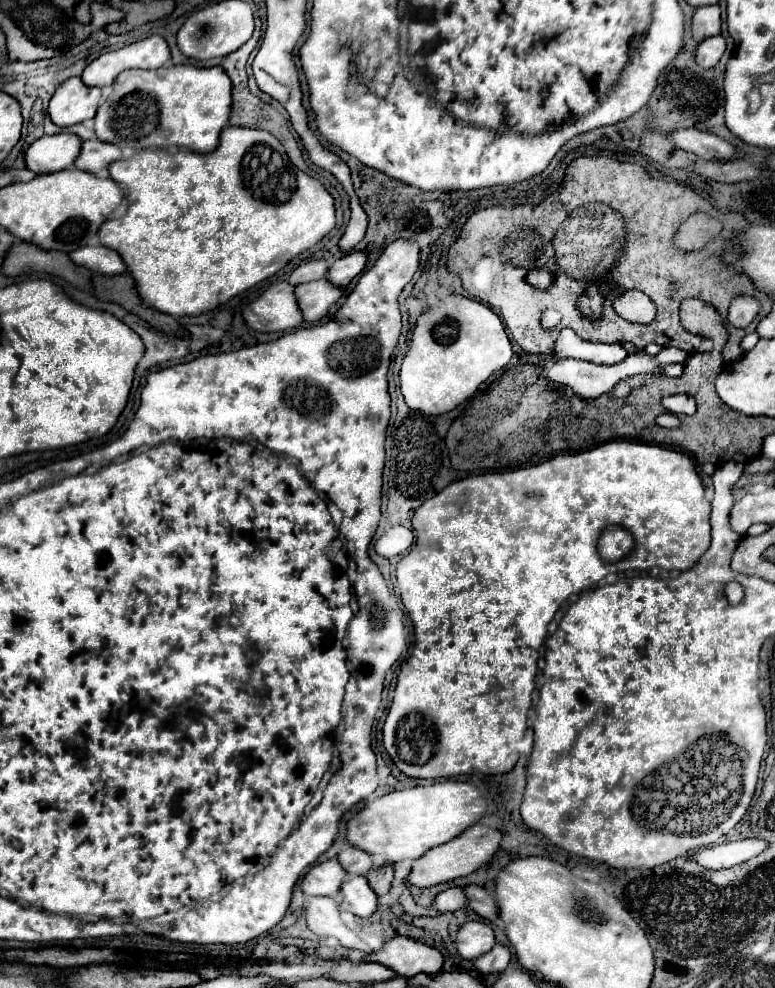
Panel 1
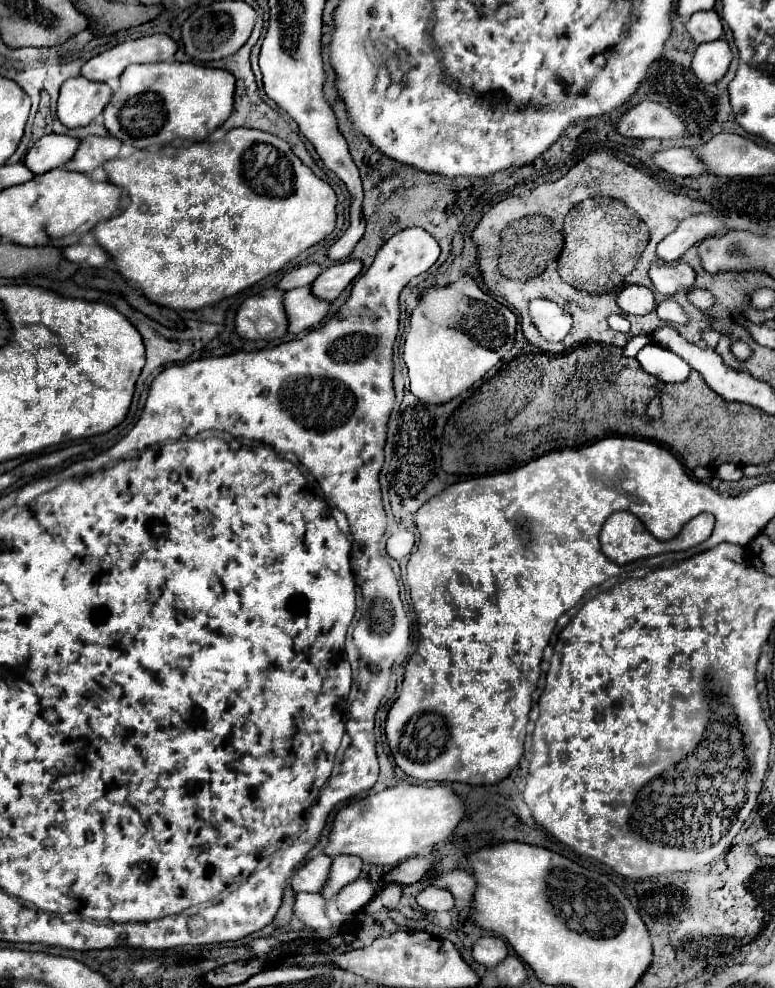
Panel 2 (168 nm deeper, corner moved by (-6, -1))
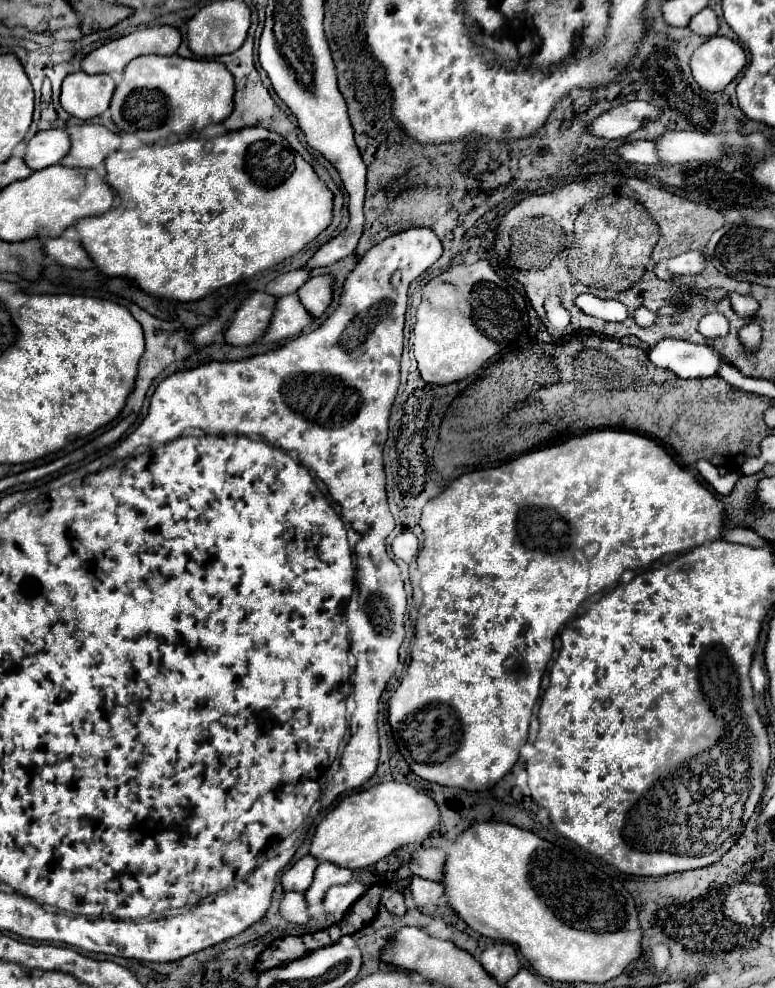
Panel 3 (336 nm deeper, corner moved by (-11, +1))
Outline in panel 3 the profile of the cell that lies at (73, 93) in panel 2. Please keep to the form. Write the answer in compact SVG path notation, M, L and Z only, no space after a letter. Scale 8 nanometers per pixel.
M76 71L62 81L60 103L72 117L86 121L108 109L112 93L114 81L110 75L88 75L84 71Z

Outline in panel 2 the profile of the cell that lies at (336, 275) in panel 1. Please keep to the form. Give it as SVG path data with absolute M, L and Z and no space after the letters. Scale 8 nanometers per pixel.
M357 259L335 263L317 277L317 281L315 281L315 285L311 285L311 289L317 297L321 297L325 301L333 301L361 273L361 269L363 269L363 263Z

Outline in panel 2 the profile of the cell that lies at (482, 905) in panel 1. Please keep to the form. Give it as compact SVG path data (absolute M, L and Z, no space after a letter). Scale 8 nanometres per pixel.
M453 869L447 873L435 873L435 875L431 875L431 883L437 887L443 887L443 889L449 889L457 899L463 899L467 903L473 901L473 895L477 889L473 875L469 875L463 869Z

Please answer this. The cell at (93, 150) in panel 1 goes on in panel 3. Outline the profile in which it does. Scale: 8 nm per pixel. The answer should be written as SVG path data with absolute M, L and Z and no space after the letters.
M98 123L68 125L66 133L72 143L68 155L62 159L66 167L96 169L110 153L120 149L120 135Z

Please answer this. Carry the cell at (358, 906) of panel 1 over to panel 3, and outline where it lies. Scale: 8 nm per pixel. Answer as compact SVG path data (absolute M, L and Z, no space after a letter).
M350 881L346 885L330 887L322 899L322 905L328 913L346 913L364 893L364 885L358 881Z

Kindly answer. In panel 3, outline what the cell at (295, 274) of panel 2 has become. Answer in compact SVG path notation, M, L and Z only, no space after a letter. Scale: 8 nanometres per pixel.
M298 269L298 271L290 271L290 273L284 273L276 279L272 279L268 285L266 285L266 293L268 295L274 295L276 299L278 297L284 297L284 295L290 295L290 293L296 293L300 289L300 285L304 285L308 279L308 271L304 269Z

